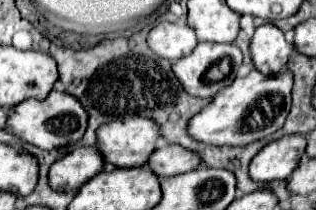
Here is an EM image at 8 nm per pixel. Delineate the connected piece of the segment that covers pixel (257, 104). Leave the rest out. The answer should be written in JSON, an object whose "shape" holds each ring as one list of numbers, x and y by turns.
{"shape":[[255,67,245,77,237,77,225,91,219,91,213,101,189,121,189,135,209,145,247,145,267,139,283,127,291,107,293,73,289,69,281,75,261,75]]}

